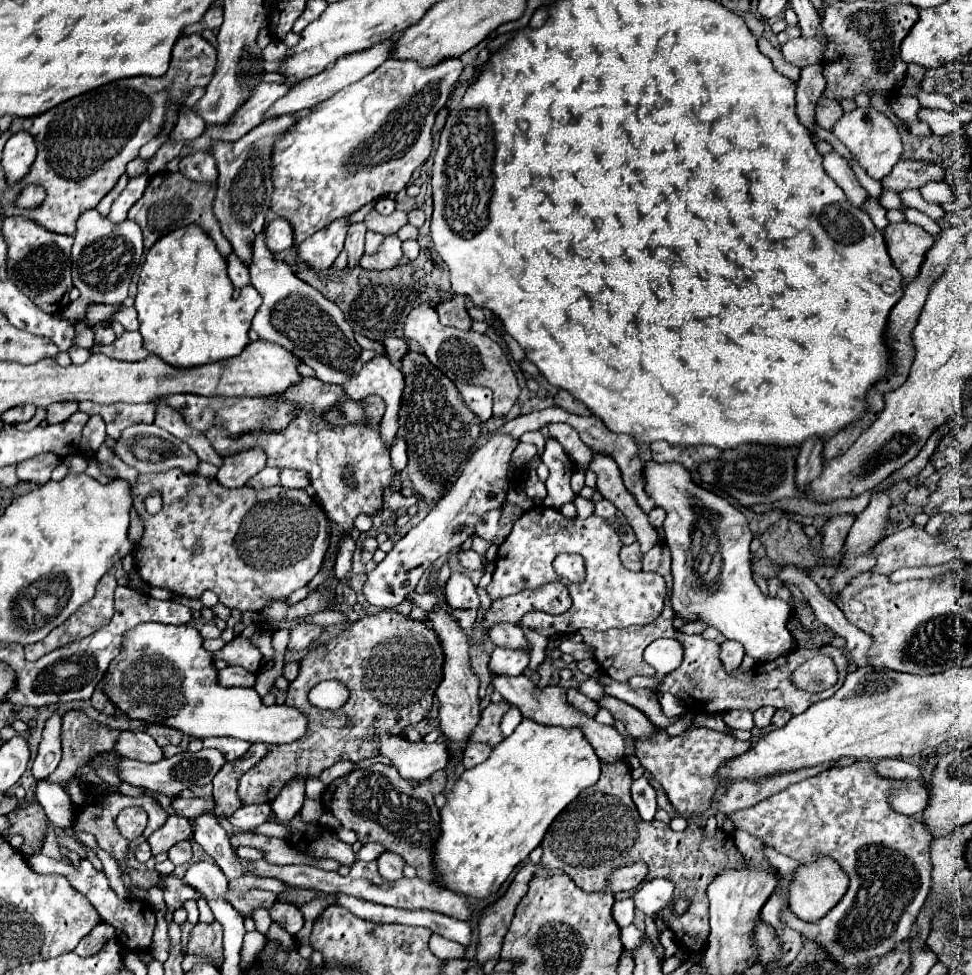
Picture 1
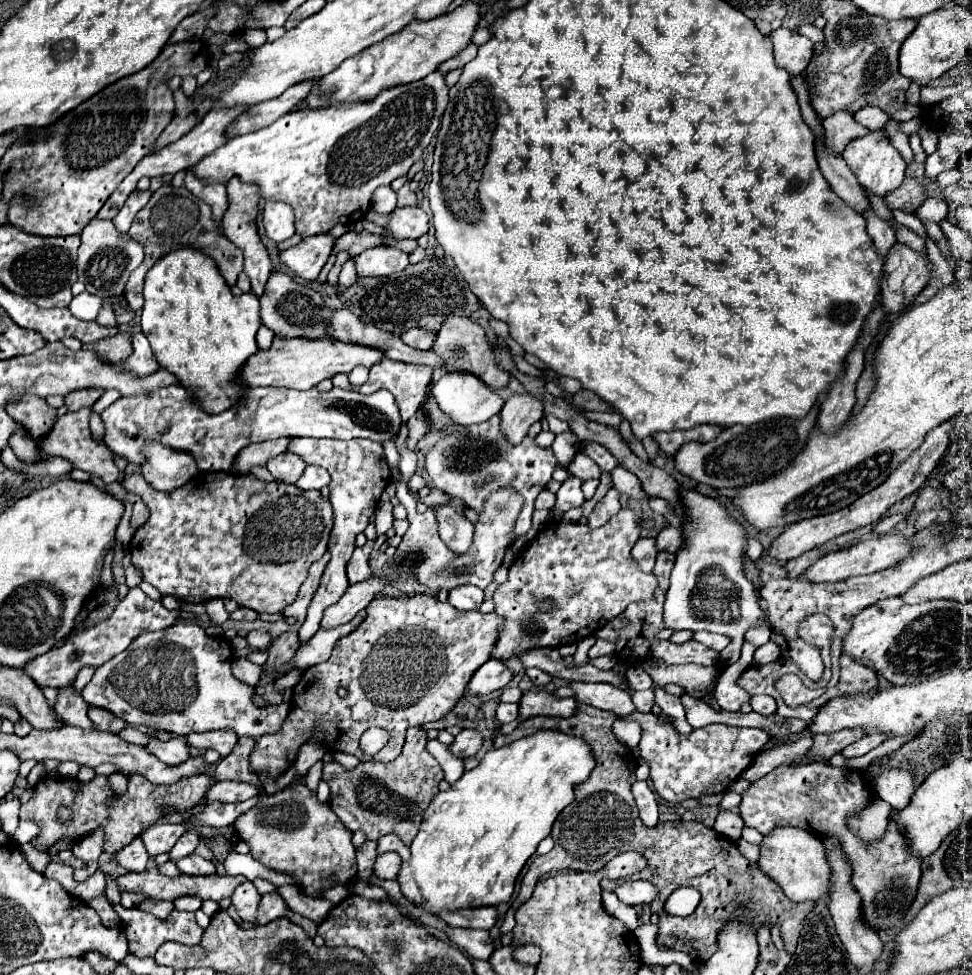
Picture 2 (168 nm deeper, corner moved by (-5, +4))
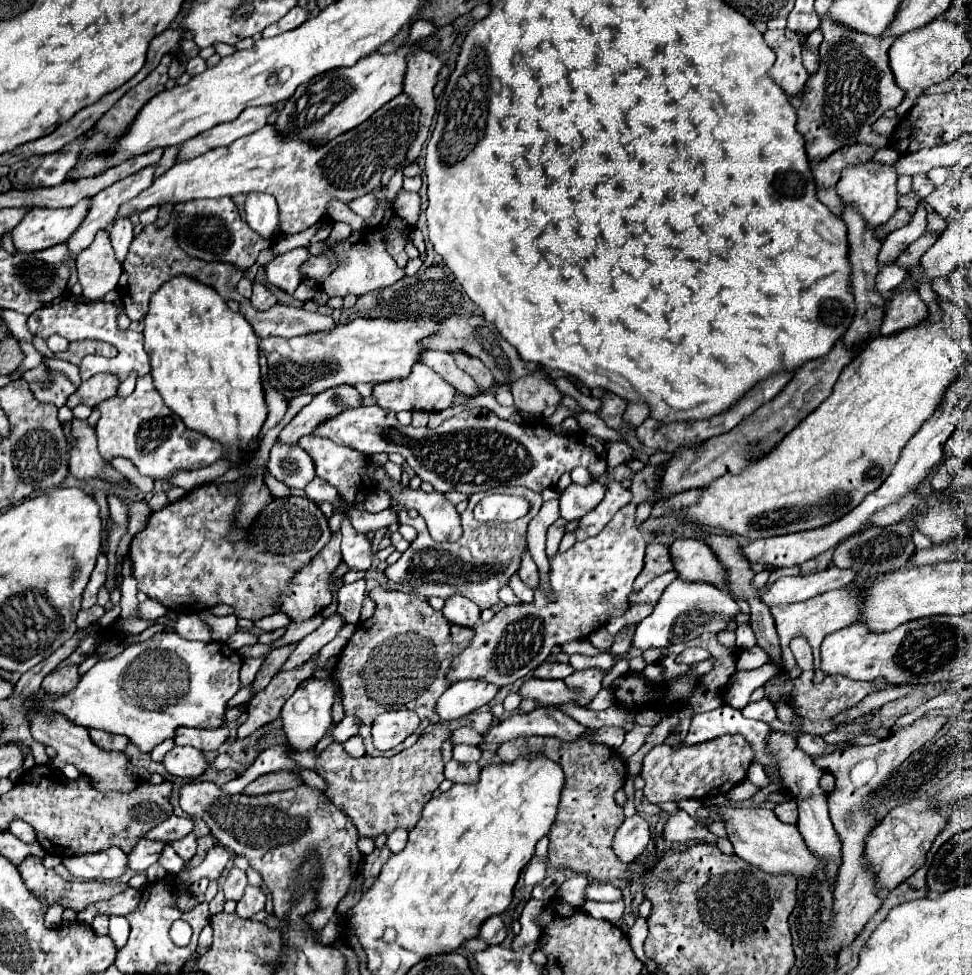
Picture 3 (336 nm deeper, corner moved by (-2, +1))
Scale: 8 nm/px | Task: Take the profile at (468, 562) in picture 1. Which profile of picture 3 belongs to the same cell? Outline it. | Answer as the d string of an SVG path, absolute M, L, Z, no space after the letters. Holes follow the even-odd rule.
M380 466L368 468L372 472L372 478L378 482L380 490L386 490L392 500L392 510L396 510L398 504L404 508L416 508L420 516L426 520L430 536L436 542L456 542L462 536L462 522L460 514L456 512L454 504L448 502L440 492L422 492L422 490L412 490L404 488L398 482L392 482L386 472Z

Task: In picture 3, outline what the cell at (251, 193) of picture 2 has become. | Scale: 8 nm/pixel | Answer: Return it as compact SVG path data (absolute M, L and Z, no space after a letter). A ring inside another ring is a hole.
M252 280L252 290L254 292L252 292L250 302L256 310L268 310L270 306L276 304L276 296L264 284L260 284L258 280Z

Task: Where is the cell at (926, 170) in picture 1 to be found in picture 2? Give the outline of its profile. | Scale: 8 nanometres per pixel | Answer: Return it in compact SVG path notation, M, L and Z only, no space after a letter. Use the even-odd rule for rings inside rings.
M905 177L903 185L885 197L885 203L891 211L905 213L915 213L923 201L925 201L925 185L915 181L913 177Z

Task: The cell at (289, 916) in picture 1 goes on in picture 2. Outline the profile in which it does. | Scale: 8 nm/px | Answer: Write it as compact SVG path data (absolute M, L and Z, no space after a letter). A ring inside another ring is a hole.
M265 893L261 895L261 901L259 901L257 925L267 925L269 921L283 917L285 911L287 911L287 905L277 893Z

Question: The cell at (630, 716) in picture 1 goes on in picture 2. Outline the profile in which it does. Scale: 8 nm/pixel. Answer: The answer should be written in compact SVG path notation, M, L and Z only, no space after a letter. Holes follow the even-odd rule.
M569 683L569 687L575 691L573 699L577 703L587 703L597 709L611 711L619 717L625 717L635 711L635 705L631 701L631 693L627 689L615 687L611 683Z

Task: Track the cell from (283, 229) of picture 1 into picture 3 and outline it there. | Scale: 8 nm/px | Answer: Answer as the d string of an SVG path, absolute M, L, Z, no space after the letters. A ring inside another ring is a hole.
M252 194L246 198L246 222L262 238L276 242L280 232L280 210L274 196Z

